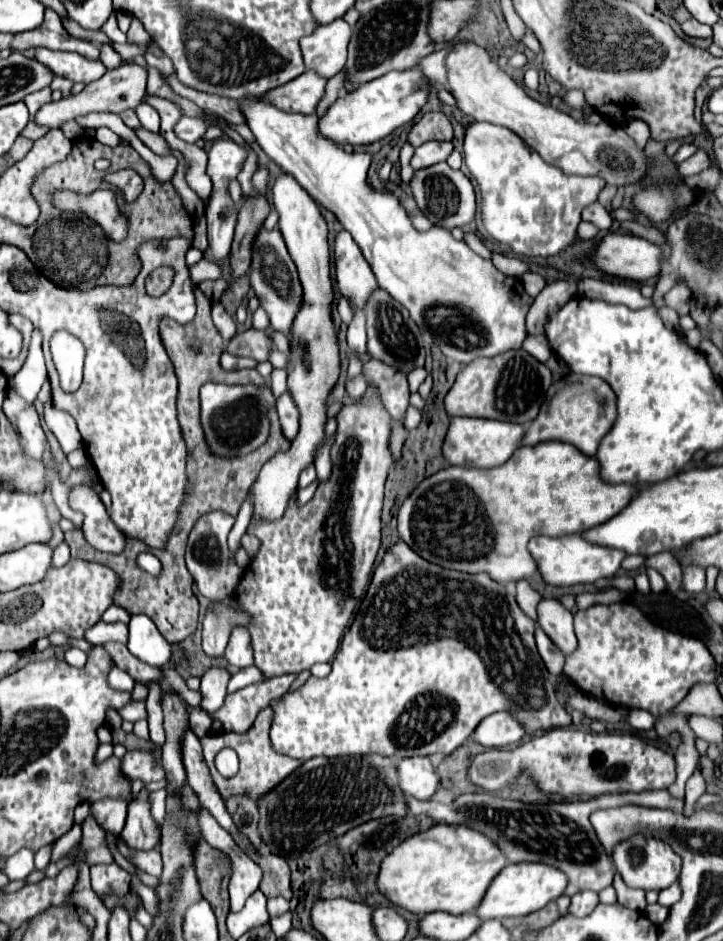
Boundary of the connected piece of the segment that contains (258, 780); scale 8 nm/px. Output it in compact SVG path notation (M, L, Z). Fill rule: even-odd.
M265 708L255 724L251 726L249 732L245 734L233 734L233 732L215 732L215 734L207 734L201 738L201 746L203 746L203 756L205 756L205 762L211 770L211 778L213 778L213 784L217 786L219 794L223 800L231 798L231 796L247 796L255 802L259 802L263 796L267 796L269 792L273 792L277 788L277 784L281 784L287 776L291 776L299 766L301 766L301 760L293 760L291 756L285 756L285 754L279 754L271 740L269 740L269 730L271 730L271 724L273 724L273 708ZM223 748L233 748L239 756L239 772L237 776L233 778L223 778L219 774L219 770L215 768L215 756L219 754L219 750Z

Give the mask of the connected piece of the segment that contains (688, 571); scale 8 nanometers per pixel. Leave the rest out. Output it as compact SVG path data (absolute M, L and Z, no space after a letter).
M683 568L683 588L689 594L701 594L705 590L705 570L703 568Z

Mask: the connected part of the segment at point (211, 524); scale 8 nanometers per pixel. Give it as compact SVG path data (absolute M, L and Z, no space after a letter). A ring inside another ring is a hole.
M209 512L205 514L195 526L193 532L189 534L189 544L187 544L187 570L193 576L193 582L197 584L201 596L209 600L221 600L231 596L235 582L241 578L241 568L233 566L229 560L229 546L227 546L227 534L233 526L235 518L225 514L225 512Z

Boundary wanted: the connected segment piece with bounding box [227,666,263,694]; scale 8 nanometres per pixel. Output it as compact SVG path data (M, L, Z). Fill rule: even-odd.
M253 666L253 668L245 668L245 670L239 670L237 674L231 676L229 684L227 684L227 692L237 692L239 688L245 688L249 684L255 684L255 682L263 682L263 676L261 672Z

